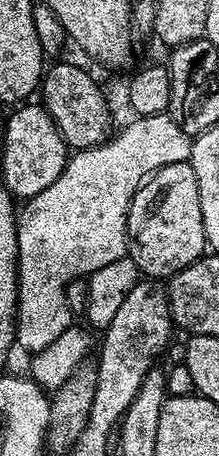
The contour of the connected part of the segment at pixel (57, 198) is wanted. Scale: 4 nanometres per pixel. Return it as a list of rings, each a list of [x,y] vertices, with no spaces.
[[[171,113],[159,114],[158,116],[146,116],[145,118],[137,117],[138,123],[140,123],[140,146],[109,146],[108,150],[104,150],[104,154],[92,154],[92,202],[88,202],[88,154],[83,150],[75,151],[69,157],[66,168],[62,172],[62,176],[58,176],[58,180],[54,180],[54,184],[50,184],[50,188],[46,188],[42,192],[38,192],[38,196],[27,199],[23,203],[22,209],[18,214],[18,229],[16,232],[16,256],[18,259],[18,273],[16,275],[16,341],[17,347],[21,346],[22,349],[28,350],[29,355],[42,352],[42,348],[47,348],[58,336],[62,336],[62,332],[66,332],[66,328],[73,325],[74,315],[70,312],[70,308],[66,304],[66,292],[65,288],[68,287],[75,278],[82,278],[87,275],[98,272],[98,268],[106,268],[106,264],[114,264],[114,260],[125,257],[120,253],[120,246],[127,250],[128,248],[128,215],[124,213],[124,206],[130,208],[133,196],[136,195],[132,190],[132,186],[140,189],[136,182],[132,182],[132,178],[136,178],[136,174],[143,174],[148,178],[144,170],[149,170],[153,175],[157,170],[161,170],[166,164],[178,164],[179,162],[187,162],[192,156],[192,144],[194,141],[193,135],[188,135],[184,138],[186,131],[180,134],[182,127],[176,130],[176,125],[172,126],[174,119],[168,122],[171,118]]]

